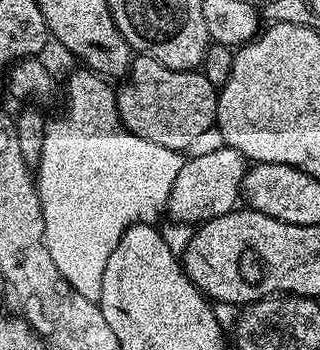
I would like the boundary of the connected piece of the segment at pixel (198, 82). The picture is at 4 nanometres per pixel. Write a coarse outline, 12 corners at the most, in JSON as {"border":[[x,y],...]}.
{"border":[[131,59],[122,125],[185,153],[218,118],[201,70]]}

